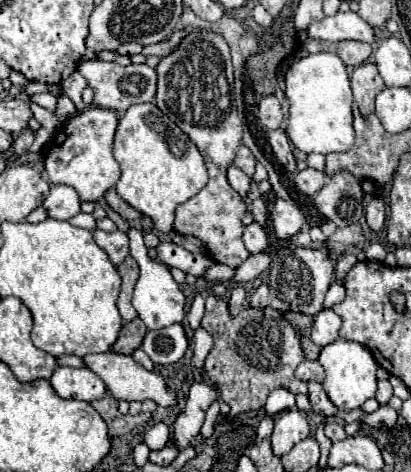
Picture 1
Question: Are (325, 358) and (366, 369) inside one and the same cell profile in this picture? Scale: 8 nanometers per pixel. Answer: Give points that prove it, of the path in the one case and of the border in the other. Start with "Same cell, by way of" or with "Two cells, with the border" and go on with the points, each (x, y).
Same cell, by way of (360, 363)

